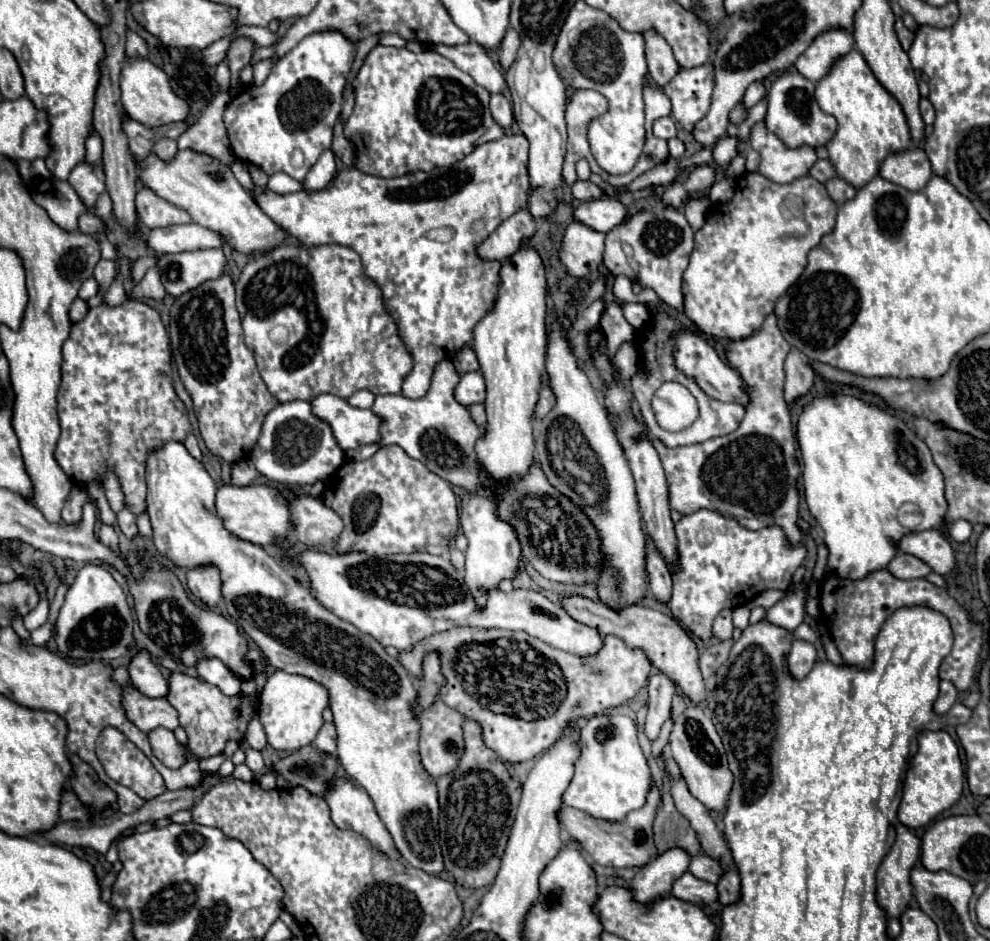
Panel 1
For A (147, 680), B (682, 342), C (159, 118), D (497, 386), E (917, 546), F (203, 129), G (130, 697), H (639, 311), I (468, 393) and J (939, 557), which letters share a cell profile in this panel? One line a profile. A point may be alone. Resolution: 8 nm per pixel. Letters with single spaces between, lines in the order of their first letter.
A
B
C
D
E J
F
G
H
I

